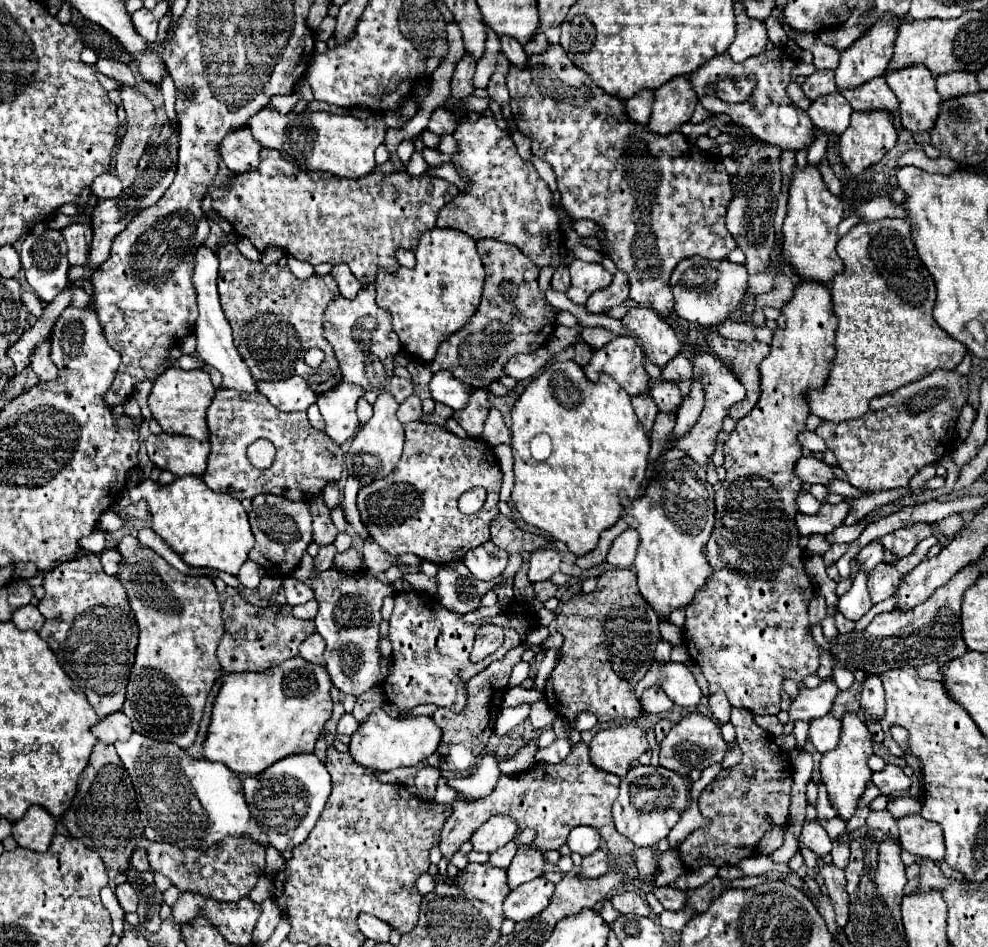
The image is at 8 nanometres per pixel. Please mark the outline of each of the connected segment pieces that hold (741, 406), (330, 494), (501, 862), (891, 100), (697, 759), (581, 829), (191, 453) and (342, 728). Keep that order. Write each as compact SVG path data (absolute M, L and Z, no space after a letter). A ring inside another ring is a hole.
M711 332L705 336L705 342L711 350L711 354L715 354L715 358L719 358L739 380L743 386L747 386L747 396L745 400L741 400L739 404L735 404L729 410L729 416L733 420L739 420L743 416L747 416L757 400L759 400L759 362L769 354L769 346L763 342L739 342L739 340L729 340L719 336L717 332Z
M333 482L333 484L327 484L325 488L323 488L323 500L325 500L325 504L329 506L329 508L333 508L333 506L337 506L337 504L341 504L341 490L339 490L339 486L337 486L337 482Z
M507 842L505 846L501 846L499 850L495 850L491 856L489 856L489 864L497 866L497 868L509 868L513 856L517 852L517 842Z
M877 76L857 88L841 92L853 110L889 110L895 116L897 130L901 128L901 120L897 116L897 98L891 88L885 84L885 76Z
M693 712L687 714L681 722L677 722L671 732L663 738L661 750L659 750L659 766L669 768L681 776L687 776L691 770L703 770L711 764L721 762L725 756L725 740L721 736L721 726L713 722L711 718Z
M577 826L571 830L571 834L567 838L567 846L571 848L571 852L587 856L587 854L593 854L595 850L599 850L601 836L597 830L593 830L589 826Z
M149 434L145 440L147 454L155 466L161 470L169 470L175 476L197 474L201 476L207 468L209 442L197 442L187 436L177 434Z
M345 714L341 720L339 720L339 726L337 726L337 732L339 734L345 734L345 736L351 736L355 730L357 730L357 720L351 716L351 714Z

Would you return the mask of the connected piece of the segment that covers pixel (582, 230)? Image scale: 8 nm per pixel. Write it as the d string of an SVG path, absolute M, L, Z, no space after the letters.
M575 220L573 226L583 238L597 238L597 232L601 232L601 228L597 228L597 224L593 224L593 220Z

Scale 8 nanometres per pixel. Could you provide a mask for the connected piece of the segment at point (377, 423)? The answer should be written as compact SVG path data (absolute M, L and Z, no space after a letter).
M381 392L377 402L373 404L373 416L367 424L359 428L355 438L349 444L345 462L349 468L349 474L361 482L361 486L371 484L379 478L385 478L393 468L397 466L401 454L403 454L403 424L397 420L395 410L397 410L397 400L389 392Z

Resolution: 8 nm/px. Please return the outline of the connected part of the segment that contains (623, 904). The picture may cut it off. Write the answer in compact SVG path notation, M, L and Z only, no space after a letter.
M617 892L611 896L613 906L621 912L621 914L639 914L639 916L649 916L651 910L645 904L645 900L637 894L637 892Z

